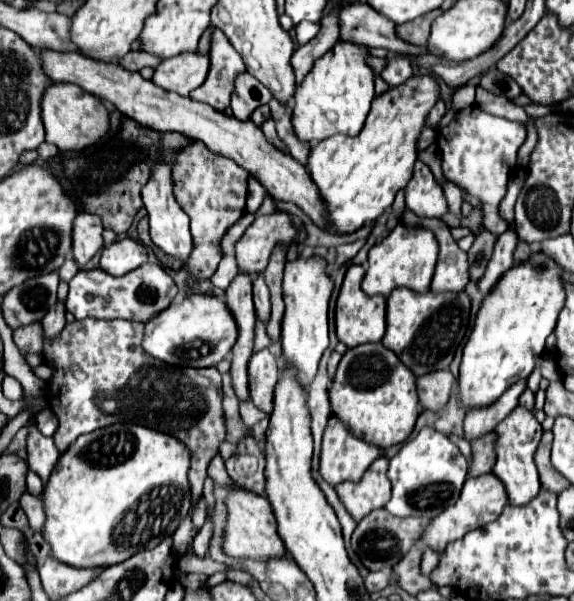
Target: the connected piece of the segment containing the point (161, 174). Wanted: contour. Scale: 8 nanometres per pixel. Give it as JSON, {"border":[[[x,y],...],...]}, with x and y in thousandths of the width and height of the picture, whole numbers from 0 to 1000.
{"border":[[[274,270],[263,280],[263,296],[260,303],[249,309],[246,316],[246,329],[249,339],[256,346],[260,356],[260,373],[263,373],[263,399],[287,416],[298,426],[315,429],[319,436],[326,436],[326,423],[336,416],[336,399],[333,399],[333,386],[329,386],[329,363],[326,356],[315,349],[315,343],[305,333],[301,323],[301,296],[298,296],[298,273],[291,270]]]}

